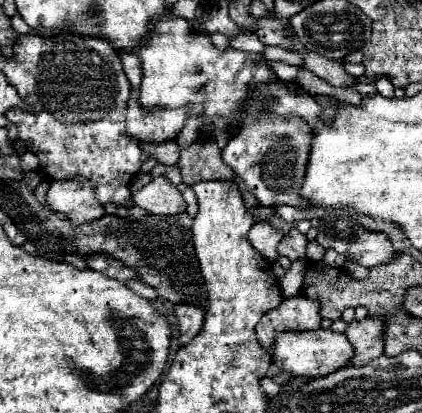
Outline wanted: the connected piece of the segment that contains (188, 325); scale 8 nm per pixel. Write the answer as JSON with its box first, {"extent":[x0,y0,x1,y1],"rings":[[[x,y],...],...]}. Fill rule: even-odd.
{"extent":[174,305,204,345],"rings":[[[176,305],[174,307],[174,315],[178,319],[178,331],[180,331],[180,345],[186,345],[194,335],[198,335],[198,331],[202,329],[202,321],[204,321],[204,309],[194,307],[194,305]]]}

